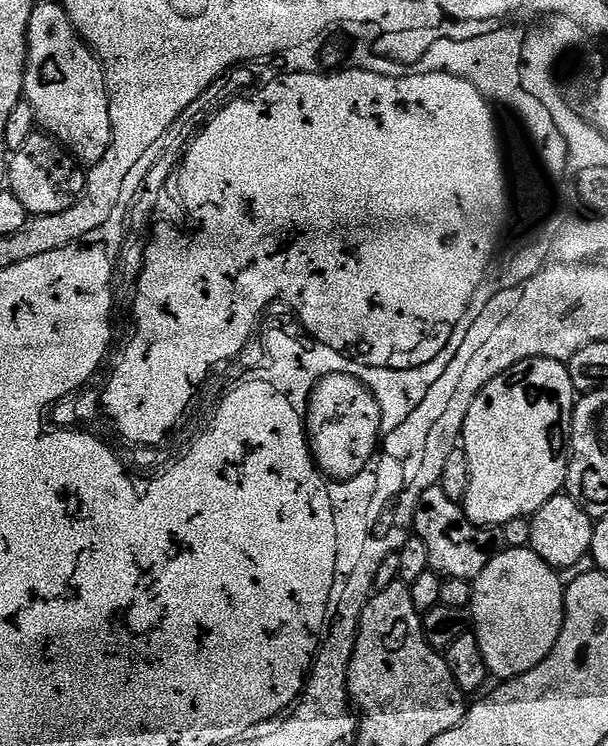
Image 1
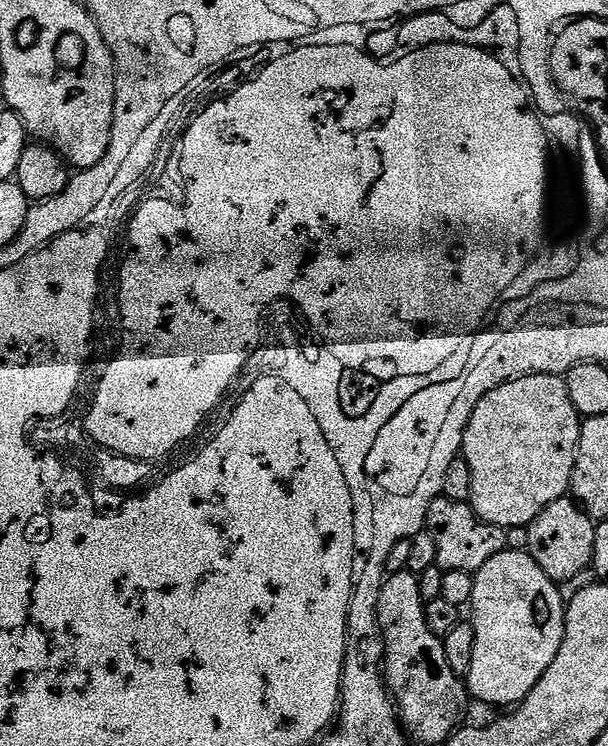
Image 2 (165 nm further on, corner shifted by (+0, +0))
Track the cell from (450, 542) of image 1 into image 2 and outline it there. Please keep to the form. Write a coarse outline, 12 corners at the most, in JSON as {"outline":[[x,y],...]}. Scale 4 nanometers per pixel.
{"outline":[[443,494],[426,530],[436,567],[475,574],[505,551],[506,531]]}

